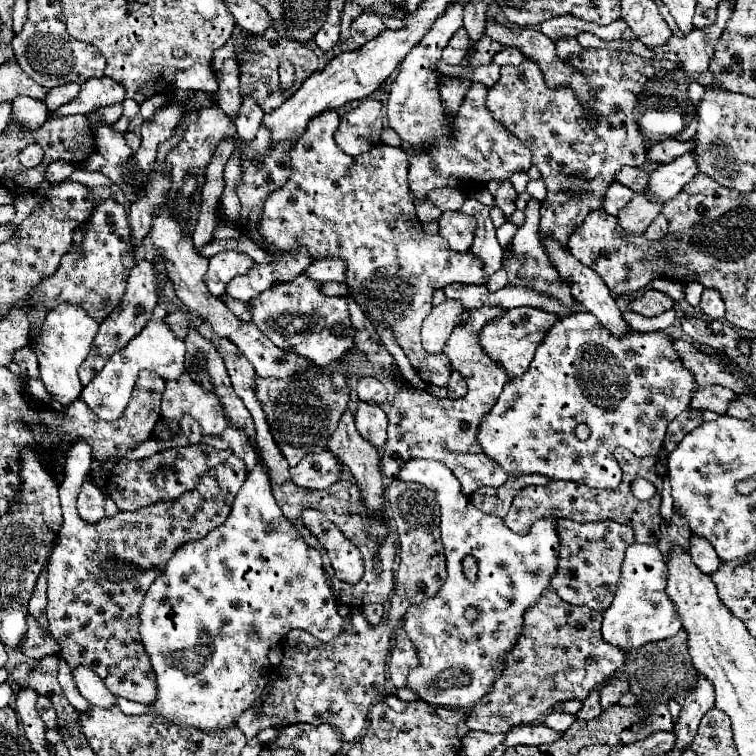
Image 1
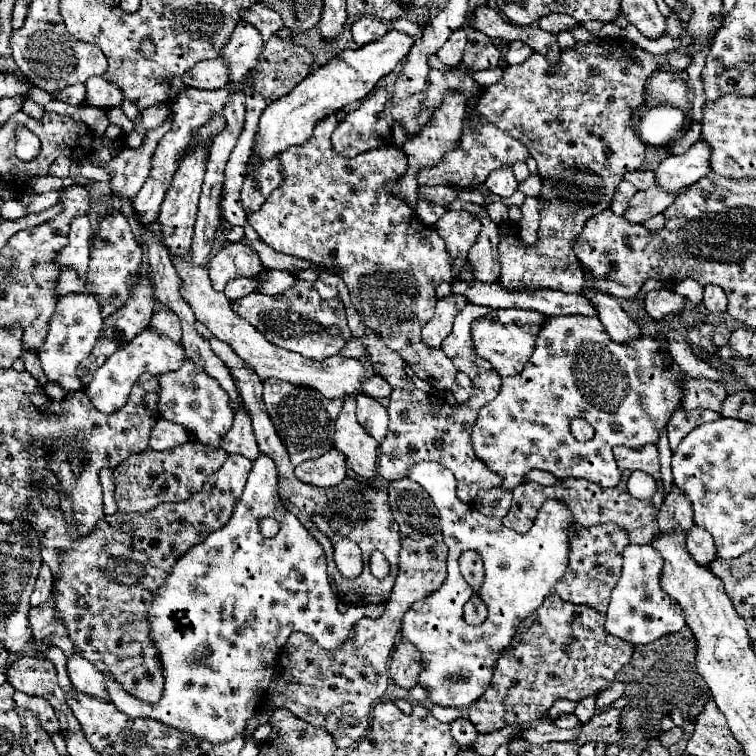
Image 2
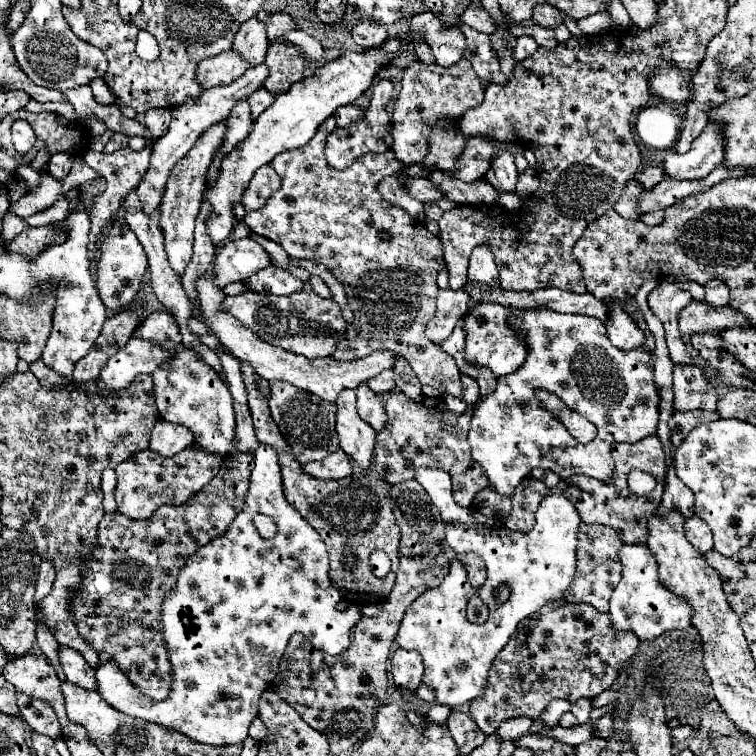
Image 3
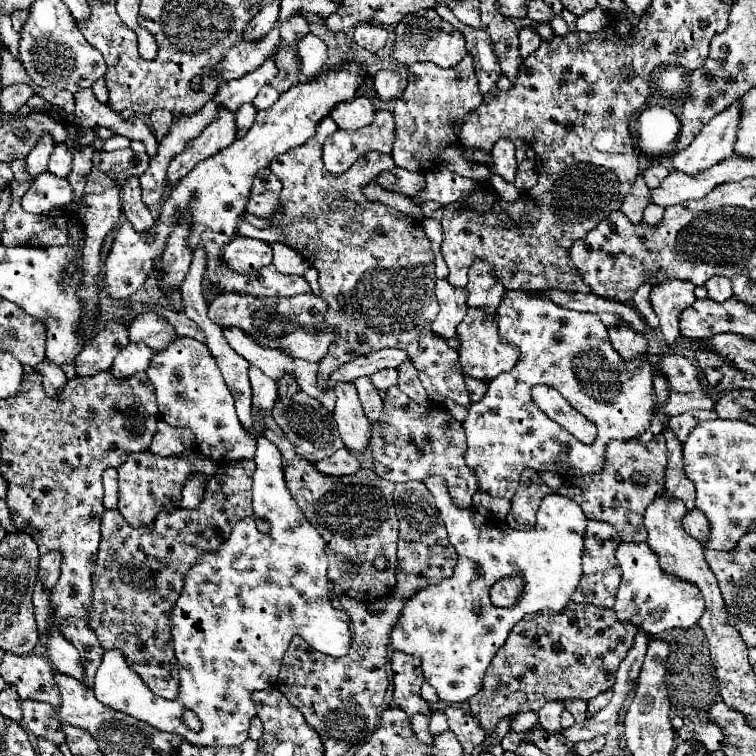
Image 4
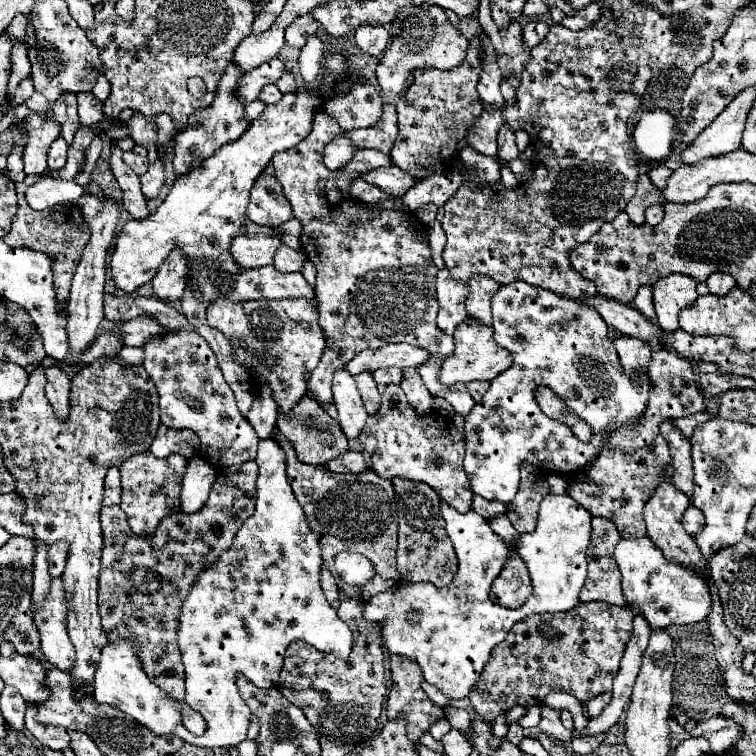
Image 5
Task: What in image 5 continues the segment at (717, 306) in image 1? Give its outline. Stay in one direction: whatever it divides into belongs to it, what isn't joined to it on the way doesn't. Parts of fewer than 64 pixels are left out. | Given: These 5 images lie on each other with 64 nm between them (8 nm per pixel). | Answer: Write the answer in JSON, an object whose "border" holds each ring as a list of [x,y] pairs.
{"border":[[[714,272],[714,274],[710,274],[708,276],[708,288],[710,288],[710,292],[712,294],[718,294],[718,296],[722,296],[722,294],[728,294],[730,292],[730,288],[734,288],[736,286],[736,282],[734,282],[734,278],[730,276],[730,274],[726,274],[726,272]]]}

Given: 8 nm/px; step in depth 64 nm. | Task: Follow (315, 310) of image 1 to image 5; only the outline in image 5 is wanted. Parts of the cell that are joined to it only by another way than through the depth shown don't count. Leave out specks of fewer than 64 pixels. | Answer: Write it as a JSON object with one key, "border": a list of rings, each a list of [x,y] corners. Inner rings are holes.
{"border":[[[304,298],[252,300],[244,304],[216,300],[206,310],[208,324],[220,330],[228,338],[234,350],[234,360],[246,366],[246,372],[252,382],[252,390],[258,392],[260,382],[262,380],[268,382],[272,390],[272,398],[278,404],[280,416],[288,416],[290,410],[302,400],[302,396],[306,394],[306,374],[318,366],[322,350],[324,350],[322,328],[318,326],[314,306],[316,306],[316,300],[306,302]],[[260,356],[274,358],[274,366],[262,360],[256,360]]]}

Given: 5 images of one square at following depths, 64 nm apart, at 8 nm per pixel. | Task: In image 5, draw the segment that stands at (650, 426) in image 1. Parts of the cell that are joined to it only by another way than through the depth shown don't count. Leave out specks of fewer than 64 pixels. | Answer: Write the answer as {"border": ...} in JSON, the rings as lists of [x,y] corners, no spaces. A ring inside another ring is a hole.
{"border":[[[524,280],[500,286],[492,296],[492,316],[494,340],[510,352],[512,366],[492,380],[490,390],[484,394],[482,402],[478,402],[466,416],[464,470],[476,496],[510,504],[518,492],[518,474],[522,460],[546,472],[574,472],[590,464],[602,448],[602,438],[606,438],[610,430],[622,426],[622,422],[634,422],[634,418],[638,418],[638,414],[642,414],[642,410],[646,408],[648,376],[642,374],[642,378],[626,378],[626,374],[622,374],[618,354],[614,354],[614,344],[606,334],[606,322],[602,322],[602,316],[594,308],[558,296],[540,286],[530,286]],[[540,386],[554,390],[554,394],[564,400],[570,414],[582,416],[582,420],[592,426],[590,442],[580,442],[570,426],[548,418],[540,410],[536,402],[536,388]]]}

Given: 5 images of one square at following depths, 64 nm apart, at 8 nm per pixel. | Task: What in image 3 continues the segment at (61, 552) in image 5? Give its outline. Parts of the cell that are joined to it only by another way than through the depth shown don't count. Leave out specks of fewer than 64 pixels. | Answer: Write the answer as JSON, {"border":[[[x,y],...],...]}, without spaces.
{"border":[[[42,560],[38,582],[36,582],[36,600],[42,600],[46,594],[50,594],[54,580],[56,580],[56,570],[54,570],[52,560]]]}

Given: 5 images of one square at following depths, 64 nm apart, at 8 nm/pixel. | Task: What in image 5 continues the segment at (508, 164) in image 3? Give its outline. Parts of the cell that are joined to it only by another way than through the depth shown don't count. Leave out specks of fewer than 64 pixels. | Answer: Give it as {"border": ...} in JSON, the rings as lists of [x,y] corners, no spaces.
{"border":[[[504,122],[498,130],[498,160],[504,166],[508,160],[518,156],[518,148],[516,148],[516,138],[514,138],[514,130]]]}

